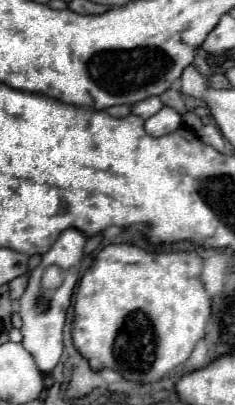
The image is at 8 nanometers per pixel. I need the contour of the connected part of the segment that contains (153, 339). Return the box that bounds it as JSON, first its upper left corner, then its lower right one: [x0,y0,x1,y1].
[73,245,211,381]

